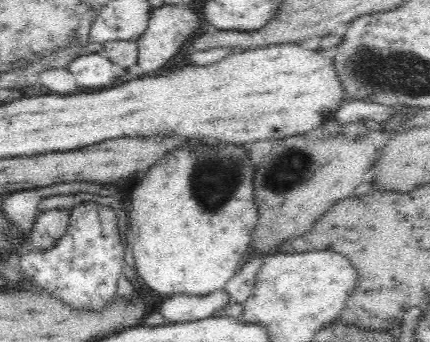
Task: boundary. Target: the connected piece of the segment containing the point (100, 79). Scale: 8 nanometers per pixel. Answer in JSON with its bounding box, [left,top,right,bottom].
[69,53,114,88]

